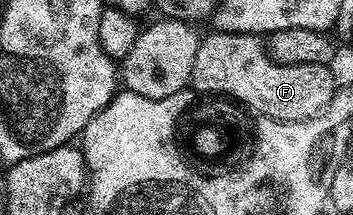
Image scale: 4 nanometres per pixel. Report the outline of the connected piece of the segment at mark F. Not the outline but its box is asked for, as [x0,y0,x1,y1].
[190,33,336,122]

